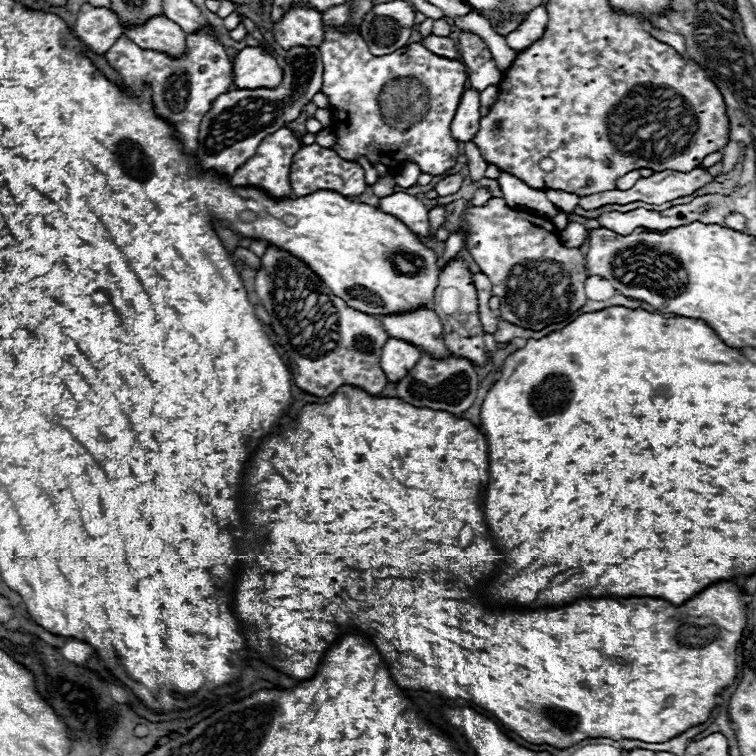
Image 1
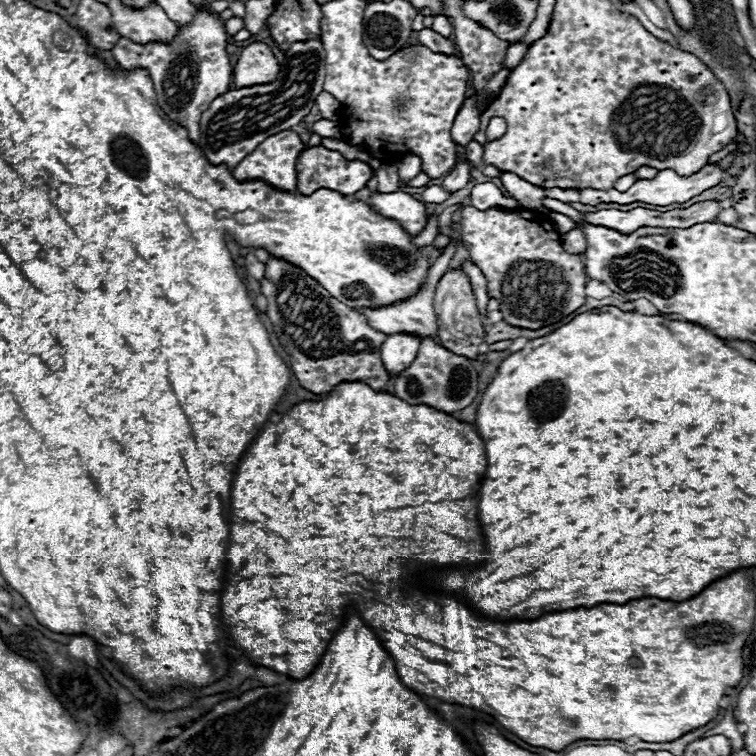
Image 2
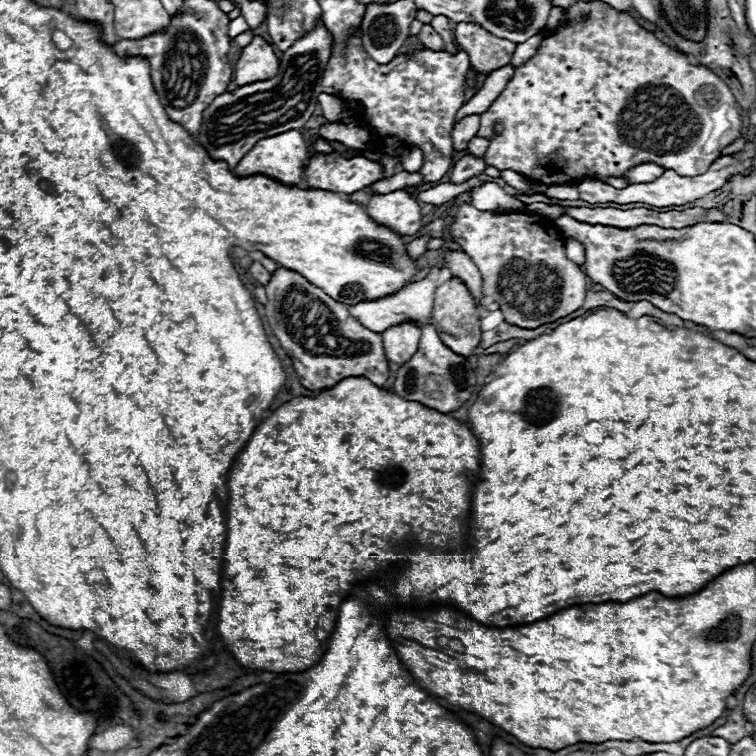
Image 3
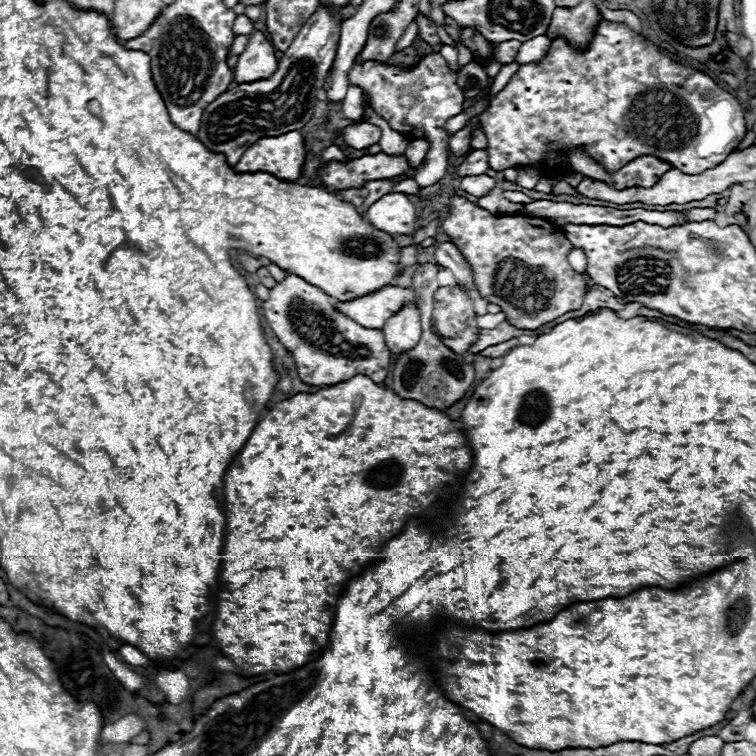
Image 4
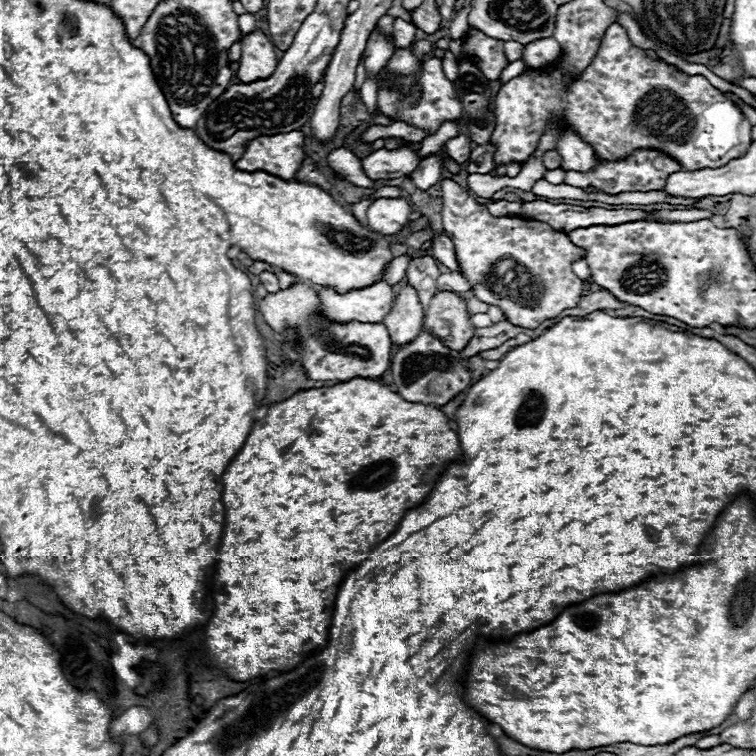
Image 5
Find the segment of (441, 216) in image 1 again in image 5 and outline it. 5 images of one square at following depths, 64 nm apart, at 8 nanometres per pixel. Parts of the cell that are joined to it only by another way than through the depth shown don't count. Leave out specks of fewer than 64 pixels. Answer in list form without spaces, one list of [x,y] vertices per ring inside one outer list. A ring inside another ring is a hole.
[[[404,254],[404,256],[400,256],[400,258],[396,258],[396,260],[392,260],[392,262],[386,266],[382,280],[384,280],[386,284],[390,284],[390,286],[398,284],[398,282],[400,282],[400,280],[406,276],[408,260],[410,260],[410,258],[408,258],[406,254]]]

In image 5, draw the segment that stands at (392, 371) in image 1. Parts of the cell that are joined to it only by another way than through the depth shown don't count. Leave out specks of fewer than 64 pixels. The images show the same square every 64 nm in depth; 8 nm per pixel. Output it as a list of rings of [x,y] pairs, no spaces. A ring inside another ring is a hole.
[[[406,280],[404,286],[396,292],[396,300],[388,316],[384,318],[384,324],[390,332],[390,338],[394,344],[402,346],[414,340],[414,336],[422,330],[422,304],[418,298],[418,292],[412,288],[412,284]]]

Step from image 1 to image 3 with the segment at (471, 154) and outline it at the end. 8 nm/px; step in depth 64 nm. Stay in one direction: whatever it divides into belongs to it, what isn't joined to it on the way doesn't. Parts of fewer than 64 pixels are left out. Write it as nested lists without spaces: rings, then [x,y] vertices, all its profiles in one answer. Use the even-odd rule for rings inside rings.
[[[474,136],[474,140],[470,140],[470,144],[468,144],[468,154],[472,154],[472,156],[482,156],[488,146],[488,139]]]

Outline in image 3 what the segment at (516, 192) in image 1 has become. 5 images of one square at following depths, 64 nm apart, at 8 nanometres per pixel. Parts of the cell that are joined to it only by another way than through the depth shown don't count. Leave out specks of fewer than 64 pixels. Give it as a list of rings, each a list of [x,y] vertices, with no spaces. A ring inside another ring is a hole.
[[[502,170],[502,172],[500,172],[500,178],[502,178],[506,184],[510,184],[510,186],[514,186],[514,188],[518,188],[518,190],[528,190],[528,192],[536,194],[534,186],[528,186],[528,184],[524,182],[524,178],[522,178],[518,172],[514,172],[514,170]]]

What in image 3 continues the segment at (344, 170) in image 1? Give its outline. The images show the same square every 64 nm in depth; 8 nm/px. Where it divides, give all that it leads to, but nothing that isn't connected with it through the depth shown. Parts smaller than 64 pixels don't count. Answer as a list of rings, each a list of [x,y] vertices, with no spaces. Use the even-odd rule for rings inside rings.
[[[334,152],[328,156],[316,154],[306,168],[306,176],[312,188],[352,194],[380,180],[384,176],[384,168],[380,162],[368,160],[364,156],[346,160]]]

